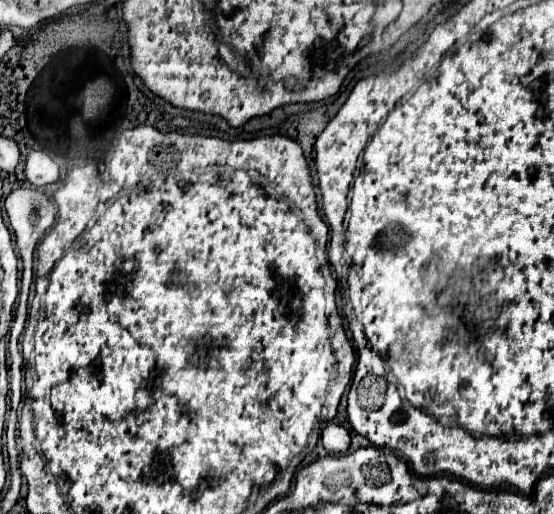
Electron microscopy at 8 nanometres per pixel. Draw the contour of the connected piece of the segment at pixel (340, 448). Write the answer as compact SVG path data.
M327 424L321 432L321 442L327 452L343 454L349 450L349 432L339 424Z

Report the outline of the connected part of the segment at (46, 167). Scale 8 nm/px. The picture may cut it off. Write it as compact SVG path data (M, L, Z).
M33 150L27 154L23 172L25 172L27 182L31 182L33 186L45 186L45 184L59 182L59 166L53 162L51 156L47 156L41 150Z

